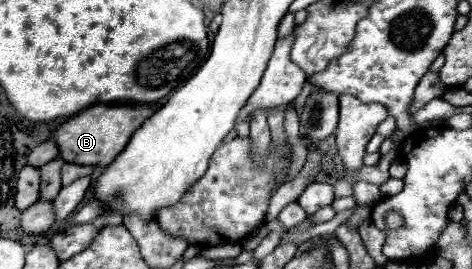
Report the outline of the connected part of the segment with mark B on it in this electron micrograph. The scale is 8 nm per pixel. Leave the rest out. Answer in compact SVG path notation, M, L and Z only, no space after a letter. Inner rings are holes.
M92 105L84 109L84 113L78 113L76 117L70 117L68 121L60 123L54 133L52 141L56 141L60 149L60 157L66 163L76 165L110 165L116 155L126 147L132 133L148 119L156 109L148 105Z

